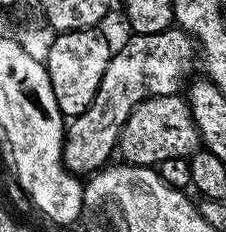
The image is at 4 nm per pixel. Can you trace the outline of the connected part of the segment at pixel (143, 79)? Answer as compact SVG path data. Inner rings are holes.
M179 28L153 34L132 34L129 39L118 46L110 64L106 64L102 84L98 84L90 108L67 123L60 161L72 174L91 176L109 165L111 158L108 157L117 153L120 133L132 109L144 98L180 94L189 77L187 74L192 70L192 61L198 58L192 38Z

